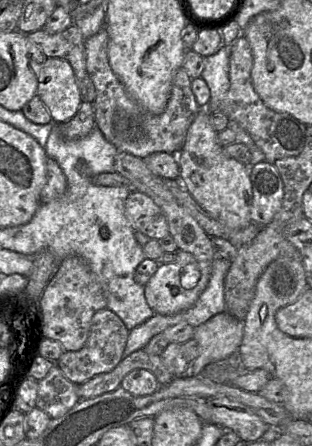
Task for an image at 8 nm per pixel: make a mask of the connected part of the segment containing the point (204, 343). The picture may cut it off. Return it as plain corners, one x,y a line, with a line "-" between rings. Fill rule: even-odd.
228,311
218,313
194,327
193,338
199,344
199,355
190,364
188,375
197,376
210,363
237,352
243,338
243,321

